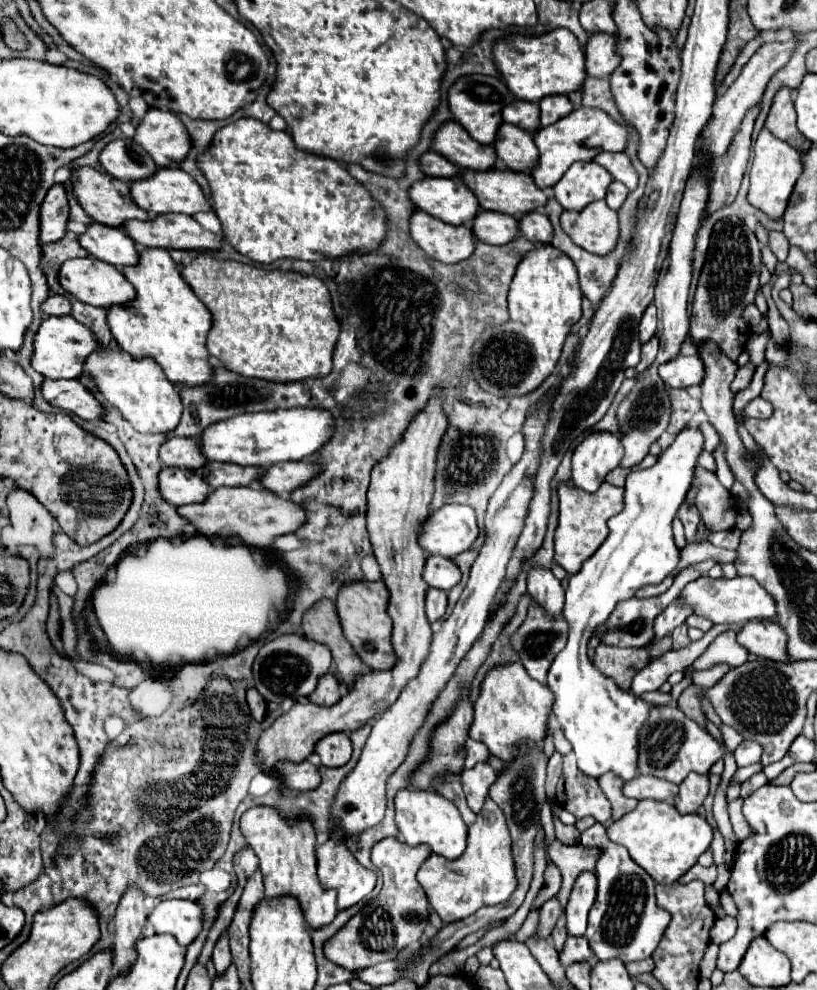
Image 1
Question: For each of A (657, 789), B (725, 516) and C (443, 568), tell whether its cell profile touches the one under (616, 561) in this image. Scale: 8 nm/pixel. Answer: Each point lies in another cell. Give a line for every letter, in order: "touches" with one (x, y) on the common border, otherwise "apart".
A: touches (631, 778)
B: touches (694, 474)
C: apart

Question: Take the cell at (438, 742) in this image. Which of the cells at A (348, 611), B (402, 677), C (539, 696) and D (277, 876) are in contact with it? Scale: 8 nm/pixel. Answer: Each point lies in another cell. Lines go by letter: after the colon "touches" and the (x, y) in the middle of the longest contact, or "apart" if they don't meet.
A: apart
B: apart
C: touches (471, 721)
D: apart

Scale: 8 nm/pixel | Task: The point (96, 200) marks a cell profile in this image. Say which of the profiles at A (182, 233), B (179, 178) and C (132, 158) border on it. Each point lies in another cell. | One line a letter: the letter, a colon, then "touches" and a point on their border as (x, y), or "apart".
A: touches (135, 218)
B: touches (137, 203)
C: touches (113, 175)

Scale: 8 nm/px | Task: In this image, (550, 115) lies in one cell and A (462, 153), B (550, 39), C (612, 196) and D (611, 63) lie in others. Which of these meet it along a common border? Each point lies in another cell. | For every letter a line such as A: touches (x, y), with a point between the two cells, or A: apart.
A: apart
B: touches (553, 95)
C: apart
D: apart

